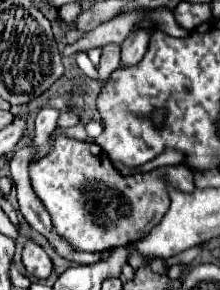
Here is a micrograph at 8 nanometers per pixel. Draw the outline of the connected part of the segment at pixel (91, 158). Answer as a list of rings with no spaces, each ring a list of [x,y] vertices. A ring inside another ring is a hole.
[[[64,133],[56,135],[54,149],[50,151],[48,157],[30,165],[30,177],[32,177],[32,187],[36,195],[40,197],[40,201],[52,215],[54,229],[78,251],[106,251],[106,249],[116,249],[116,247],[124,247],[124,245],[132,245],[140,241],[152,231],[148,227],[150,225],[156,227],[156,221],[160,221],[164,213],[168,211],[168,203],[170,203],[168,191],[166,191],[168,185],[174,185],[180,191],[194,189],[192,171],[188,171],[184,165],[160,167],[152,173],[138,173],[138,177],[136,175],[124,177],[114,169],[106,153],[102,157],[102,149],[96,143],[76,141],[76,139],[66,137]]]

